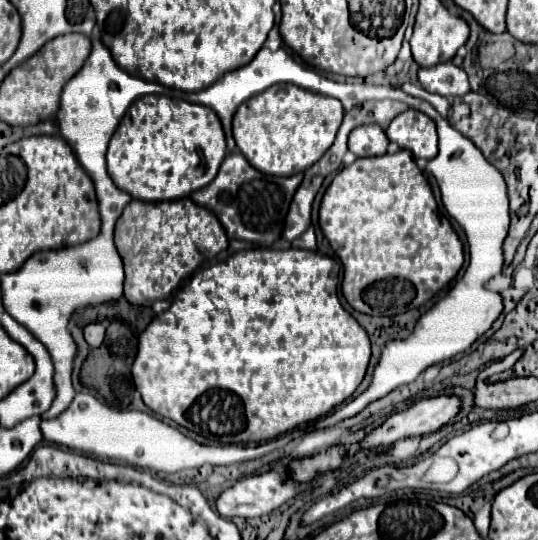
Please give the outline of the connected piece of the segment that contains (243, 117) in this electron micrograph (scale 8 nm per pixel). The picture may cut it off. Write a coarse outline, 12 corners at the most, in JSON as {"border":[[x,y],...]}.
{"border":[[276,85],[238,107],[242,155],[296,175],[334,143],[338,99]]}

